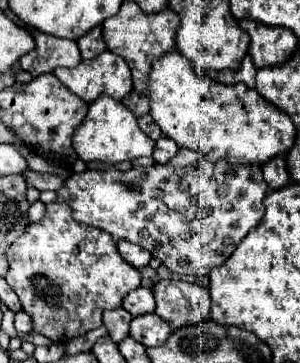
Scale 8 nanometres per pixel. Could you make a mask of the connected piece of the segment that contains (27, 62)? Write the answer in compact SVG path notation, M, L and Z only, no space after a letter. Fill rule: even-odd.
M37 32L33 34L35 38L35 50L21 56L19 64L25 72L29 72L31 76L39 76L39 74L47 74L53 72L53 68L57 66L65 66L65 68L73 68L81 62L81 54L77 48L75 40L67 40L67 38L57 38L45 32Z

